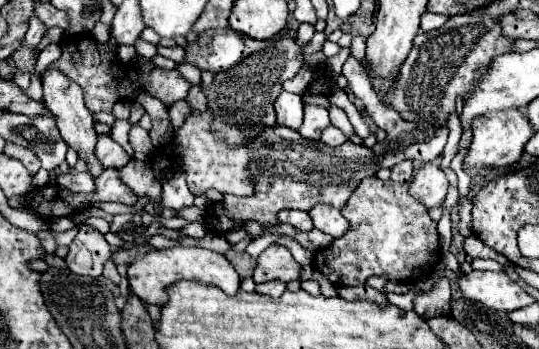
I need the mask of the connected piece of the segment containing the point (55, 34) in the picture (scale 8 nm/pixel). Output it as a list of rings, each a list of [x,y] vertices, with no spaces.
[[[52,27],[49,28],[40,43],[36,47],[36,57],[40,54],[40,52],[50,43],[52,42],[60,42],[61,37],[64,33],[64,30],[62,30],[59,27]]]

